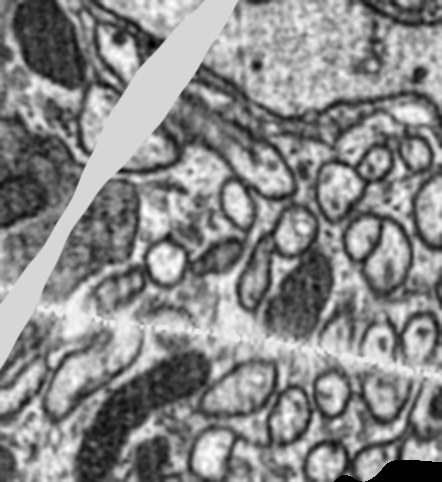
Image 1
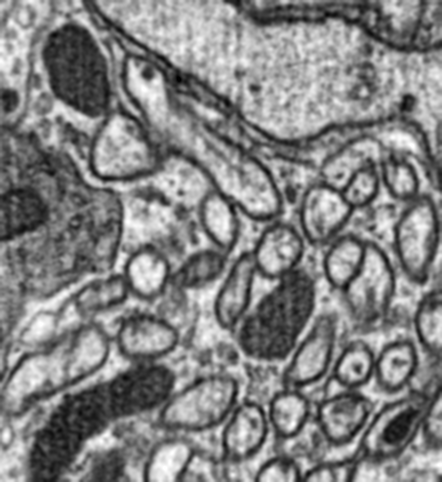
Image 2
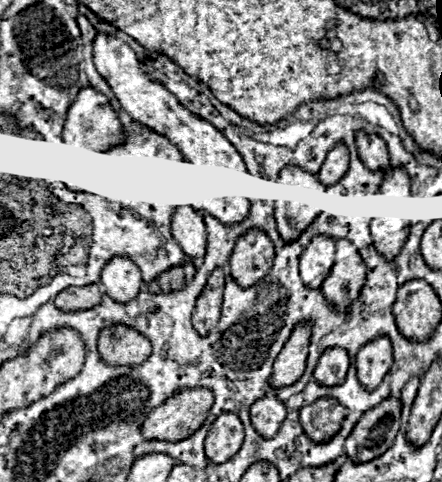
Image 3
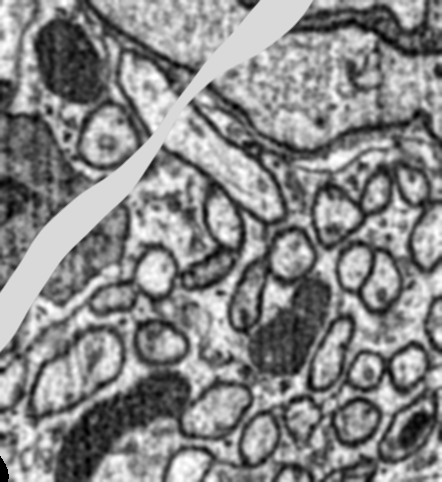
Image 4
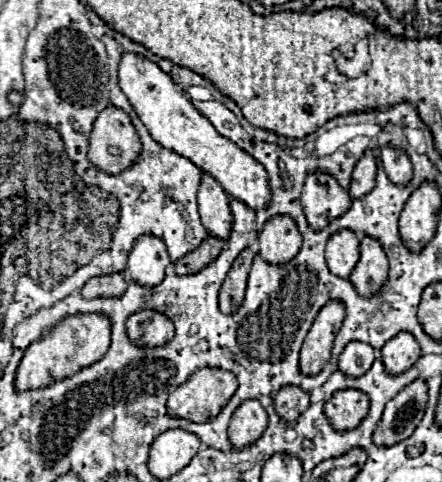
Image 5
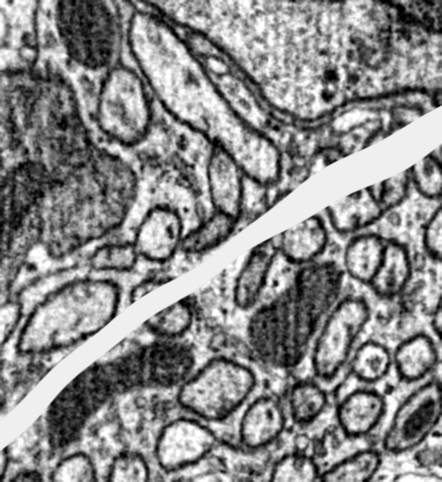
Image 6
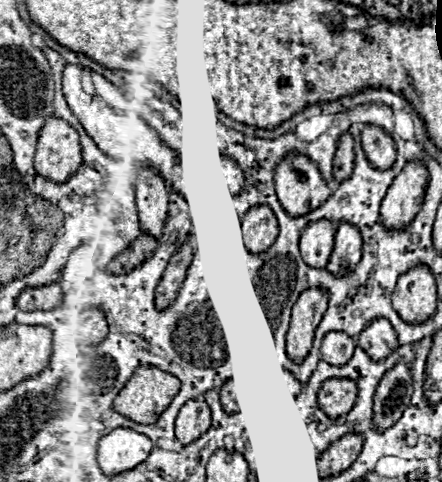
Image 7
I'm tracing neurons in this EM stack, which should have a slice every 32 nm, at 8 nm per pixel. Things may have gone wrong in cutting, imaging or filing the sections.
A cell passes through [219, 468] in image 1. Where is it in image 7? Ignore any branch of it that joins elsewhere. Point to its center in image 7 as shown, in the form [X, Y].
[124, 449]

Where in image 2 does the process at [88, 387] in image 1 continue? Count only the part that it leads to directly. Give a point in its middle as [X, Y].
[78, 354]

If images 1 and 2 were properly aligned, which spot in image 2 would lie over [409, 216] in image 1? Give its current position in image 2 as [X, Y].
[392, 246]

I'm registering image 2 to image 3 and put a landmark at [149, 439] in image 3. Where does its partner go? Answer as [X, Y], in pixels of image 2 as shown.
[171, 422]

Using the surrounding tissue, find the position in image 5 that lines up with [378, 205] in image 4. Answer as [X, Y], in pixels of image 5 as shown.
[365, 192]

